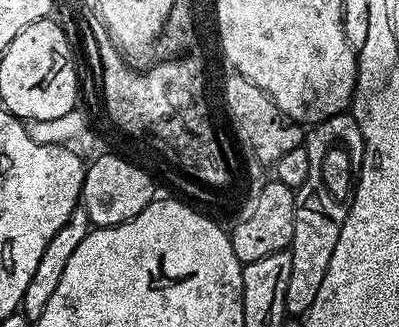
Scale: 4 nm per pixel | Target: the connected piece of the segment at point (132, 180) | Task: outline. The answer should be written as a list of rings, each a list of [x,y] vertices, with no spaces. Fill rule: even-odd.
[[[100,154],[93,162],[87,163],[84,183],[80,189],[80,202],[88,213],[93,227],[117,226],[142,212],[157,197],[158,191],[152,178],[140,166],[119,158],[116,154]]]

